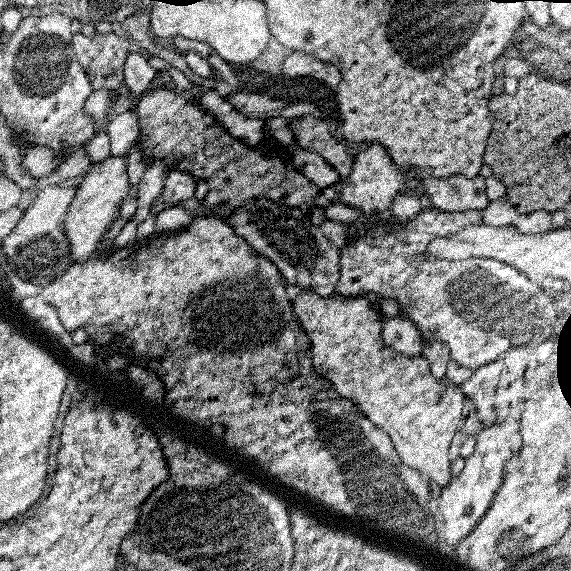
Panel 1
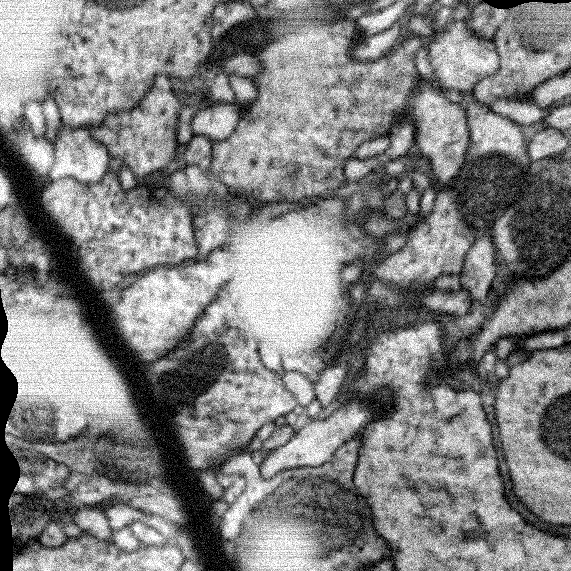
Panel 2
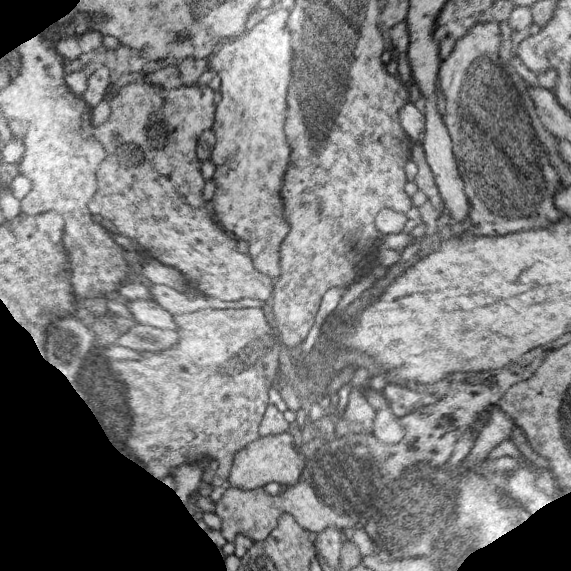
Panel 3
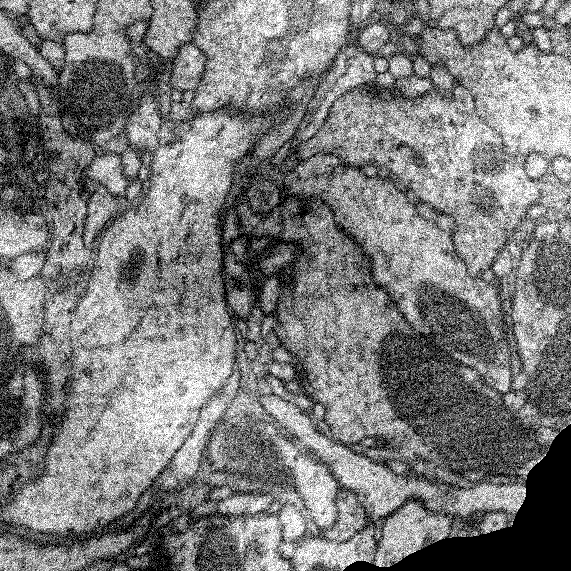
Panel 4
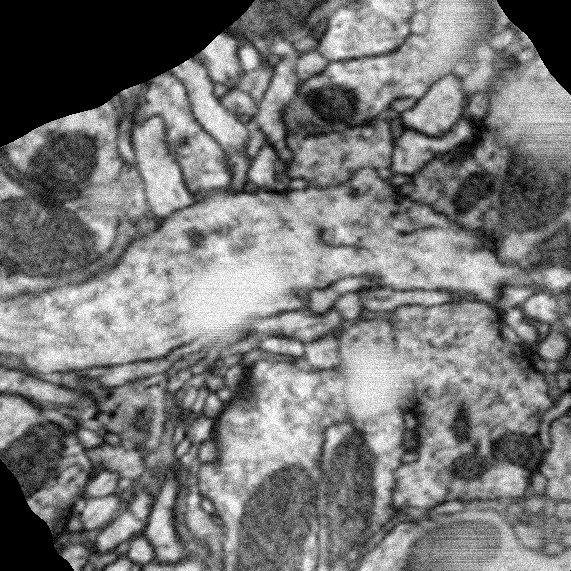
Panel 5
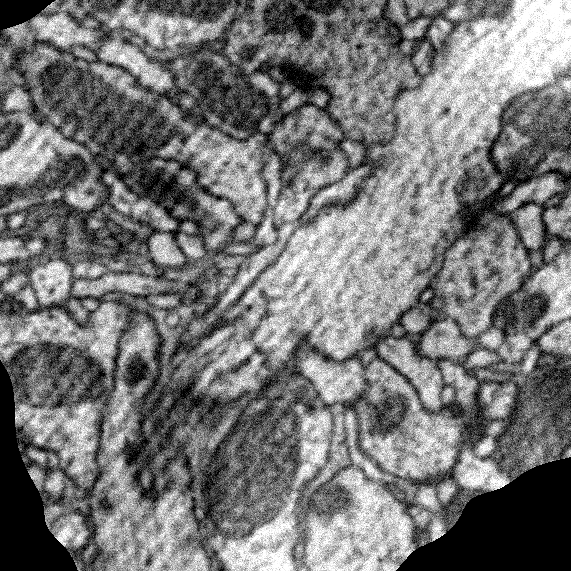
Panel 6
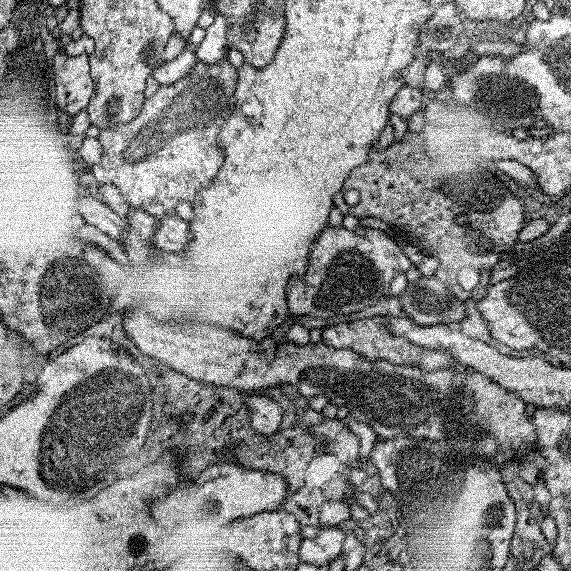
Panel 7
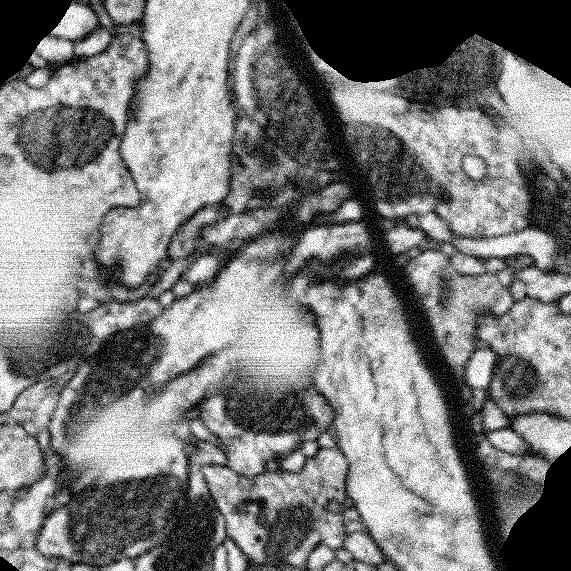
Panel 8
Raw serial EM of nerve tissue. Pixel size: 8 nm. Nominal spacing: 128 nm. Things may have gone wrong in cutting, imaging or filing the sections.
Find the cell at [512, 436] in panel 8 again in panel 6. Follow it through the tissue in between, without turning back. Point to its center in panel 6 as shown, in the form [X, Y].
[543, 185]

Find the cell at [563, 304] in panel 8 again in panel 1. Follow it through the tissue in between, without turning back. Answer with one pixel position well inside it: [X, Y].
[104, 57]

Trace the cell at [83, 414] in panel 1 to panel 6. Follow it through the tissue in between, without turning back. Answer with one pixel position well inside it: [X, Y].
[349, 273]

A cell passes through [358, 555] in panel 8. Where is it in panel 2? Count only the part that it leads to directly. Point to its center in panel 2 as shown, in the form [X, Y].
[220, 122]

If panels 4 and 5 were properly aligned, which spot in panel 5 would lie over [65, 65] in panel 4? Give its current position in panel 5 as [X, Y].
[313, 74]

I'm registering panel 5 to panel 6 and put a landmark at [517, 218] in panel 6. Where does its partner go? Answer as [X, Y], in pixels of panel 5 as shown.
[425, 152]

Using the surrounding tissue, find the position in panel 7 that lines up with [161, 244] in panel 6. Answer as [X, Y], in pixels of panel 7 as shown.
[329, 436]

